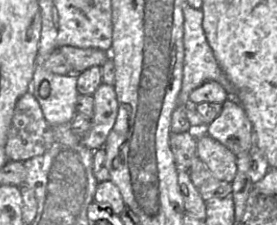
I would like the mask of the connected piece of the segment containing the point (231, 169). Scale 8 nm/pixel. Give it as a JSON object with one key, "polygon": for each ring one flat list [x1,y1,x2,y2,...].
{"polygon":[[207,133,197,137,196,155,219,180,232,183,236,173,236,155]]}

